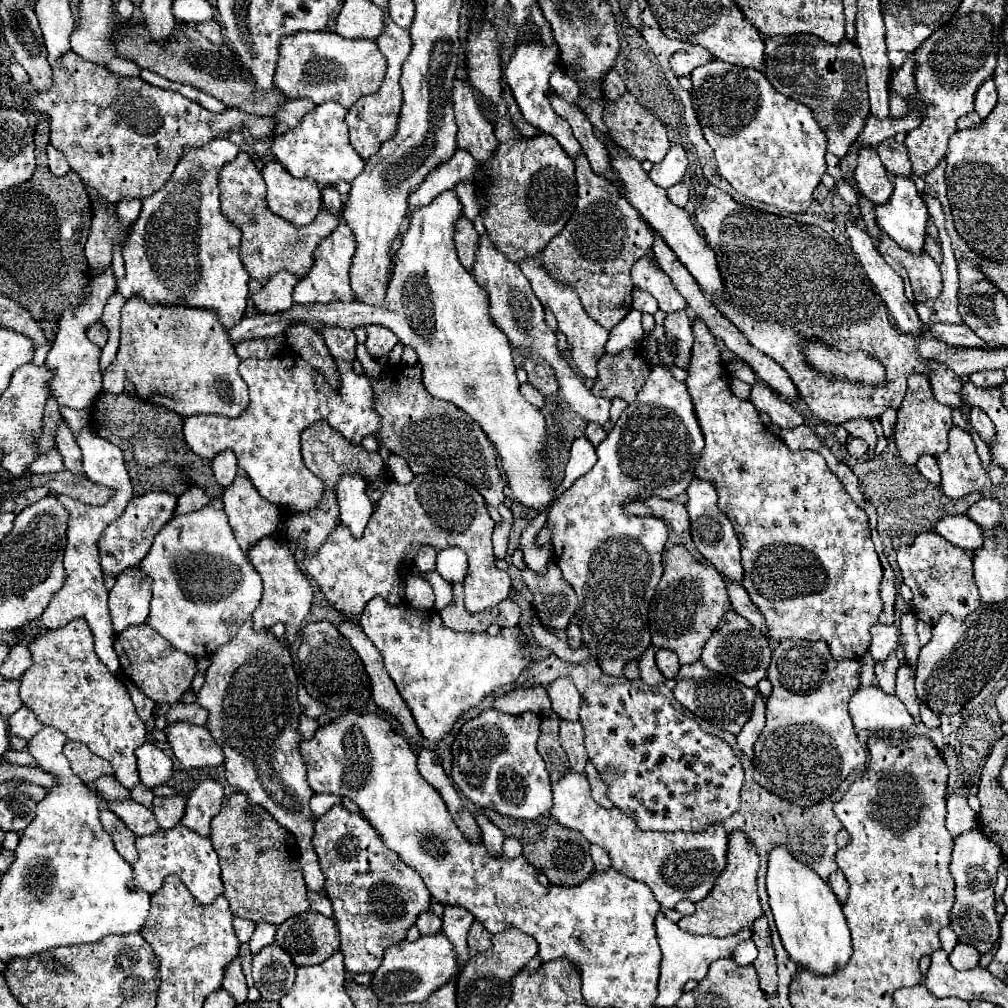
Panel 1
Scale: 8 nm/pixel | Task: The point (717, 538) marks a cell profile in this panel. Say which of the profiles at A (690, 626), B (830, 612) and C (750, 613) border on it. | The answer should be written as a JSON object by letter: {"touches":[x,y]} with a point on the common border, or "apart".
{"A":{"touches":[715,569]},"B":{"touches":[729,521]},"C":{"touches":[734,581]}}

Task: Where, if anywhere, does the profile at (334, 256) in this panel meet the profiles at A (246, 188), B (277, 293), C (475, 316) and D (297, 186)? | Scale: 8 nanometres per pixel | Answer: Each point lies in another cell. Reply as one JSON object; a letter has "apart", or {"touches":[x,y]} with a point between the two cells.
{"A":{"touches":[316,249]},"B":{"touches":[293,290]},"C":{"touches":[324,303]},"D":"apart"}

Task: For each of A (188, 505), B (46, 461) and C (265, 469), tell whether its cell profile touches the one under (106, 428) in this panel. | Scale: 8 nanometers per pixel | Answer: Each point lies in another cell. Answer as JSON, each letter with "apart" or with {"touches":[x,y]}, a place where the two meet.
{"A":{"touches":[198,488]},"B":"apart","C":{"touches":[189,446]}}

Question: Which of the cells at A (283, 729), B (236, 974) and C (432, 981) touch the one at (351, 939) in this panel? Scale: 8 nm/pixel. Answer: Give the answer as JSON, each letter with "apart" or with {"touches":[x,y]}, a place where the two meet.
{"A":{"touches":[318,860]},"B":"apart","C":{"touches":[385,950]}}

